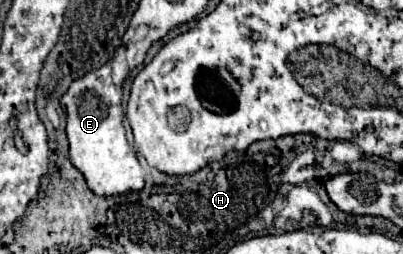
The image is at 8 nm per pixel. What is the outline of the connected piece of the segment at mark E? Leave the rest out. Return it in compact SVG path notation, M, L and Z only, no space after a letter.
M111 63L73 81L61 99L67 109L67 139L71 145L71 161L83 173L89 189L101 197L141 191L145 185L137 155L125 139L121 99L123 89L113 83Z

